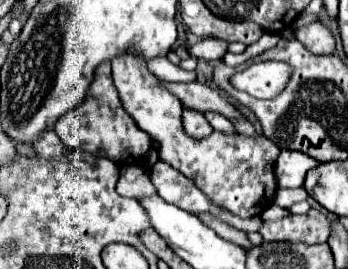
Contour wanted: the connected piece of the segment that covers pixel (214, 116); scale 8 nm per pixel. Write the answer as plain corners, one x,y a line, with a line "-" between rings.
205,113
205,117
207,117
207,121
211,123
211,127
213,127
215,131
223,131
223,133
233,133
233,135
237,135
233,123
231,123
229,119
225,119
223,115
219,115
219,113

